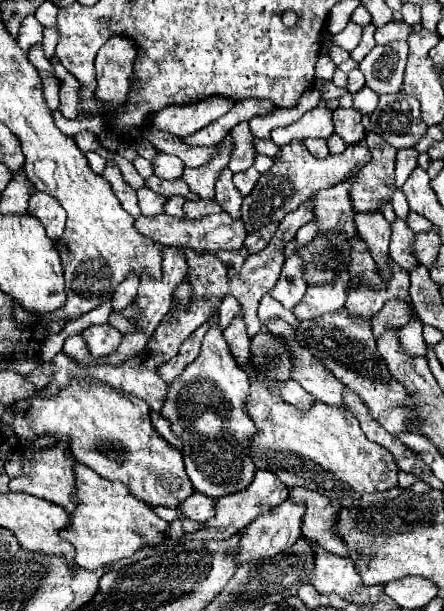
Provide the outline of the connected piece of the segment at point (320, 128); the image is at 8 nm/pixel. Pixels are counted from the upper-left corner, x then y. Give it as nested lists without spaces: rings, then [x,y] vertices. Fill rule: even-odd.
[[[320,100],[320,104],[314,110],[306,112],[298,122],[294,122],[286,128],[274,128],[272,142],[276,146],[282,146],[282,144],[288,144],[292,138],[298,138],[298,140],[330,138],[332,132],[334,132],[332,112],[326,108],[324,100]]]

